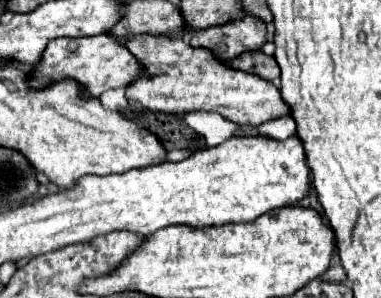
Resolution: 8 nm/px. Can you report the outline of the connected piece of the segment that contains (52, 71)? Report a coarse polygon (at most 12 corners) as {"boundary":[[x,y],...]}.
{"boundary":[[114,34],[56,38],[36,86],[76,78],[92,96],[126,88],[144,66]]}

